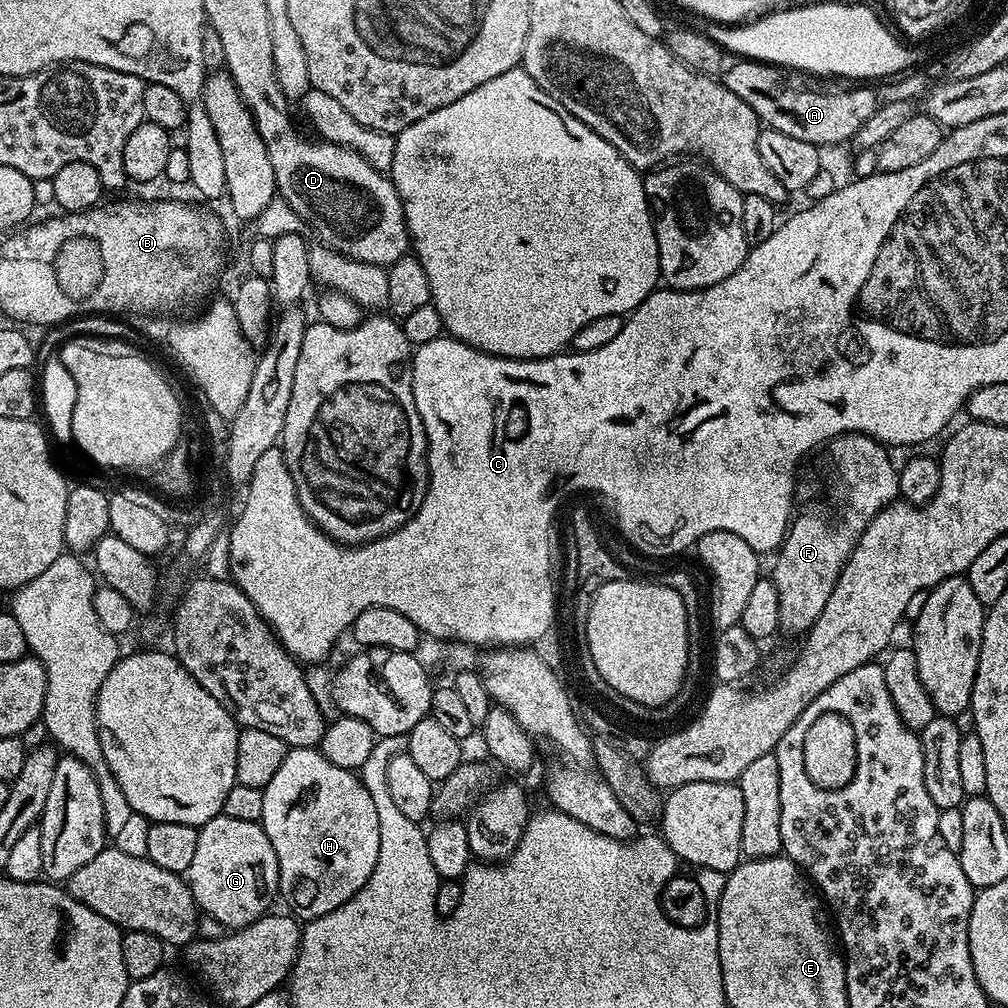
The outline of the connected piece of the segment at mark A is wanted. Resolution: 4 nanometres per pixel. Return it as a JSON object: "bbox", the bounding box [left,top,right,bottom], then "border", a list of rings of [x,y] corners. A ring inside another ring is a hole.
{"bbox":[758,64,874,146],"border":[[[766,64],[770,70],[770,86],[764,88],[764,108],[758,110],[761,125],[790,134],[817,146],[840,144],[851,141],[852,135],[870,118],[874,109],[872,92],[868,86],[848,86],[839,88],[839,83],[810,72],[802,72],[774,64]]]}

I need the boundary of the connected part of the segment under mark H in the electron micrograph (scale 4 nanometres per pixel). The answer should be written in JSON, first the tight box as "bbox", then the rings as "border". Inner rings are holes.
{"bbox":[260,747,378,922],"border":[[[319,747],[289,748],[286,758],[282,758],[282,766],[278,766],[274,778],[270,778],[270,782],[264,788],[260,823],[264,825],[266,838],[270,838],[270,846],[274,846],[274,854],[278,858],[279,899],[282,904],[284,900],[286,906],[284,908],[300,922],[313,920],[322,914],[330,914],[330,910],[338,910],[338,906],[342,906],[350,898],[354,898],[354,894],[358,894],[358,890],[362,890],[366,886],[366,882],[378,862],[378,813],[374,802],[370,799],[370,793],[367,792],[366,786],[356,772],[347,772],[342,770],[342,766],[334,766],[334,762],[326,762]]]}

